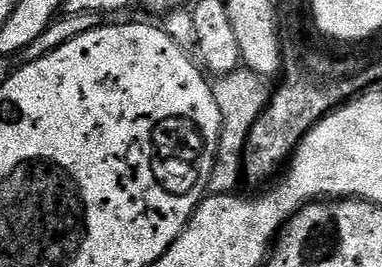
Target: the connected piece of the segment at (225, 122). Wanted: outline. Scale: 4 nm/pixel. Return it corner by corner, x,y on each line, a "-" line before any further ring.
241,68
219,75
212,82
212,95
214,100
218,100
218,112
222,112
222,128
214,146
212,171
206,190
209,195
230,194
244,178
246,136
250,136
250,128
254,128
254,120
258,120
258,116
262,116
262,112
268,107
270,86
253,70

